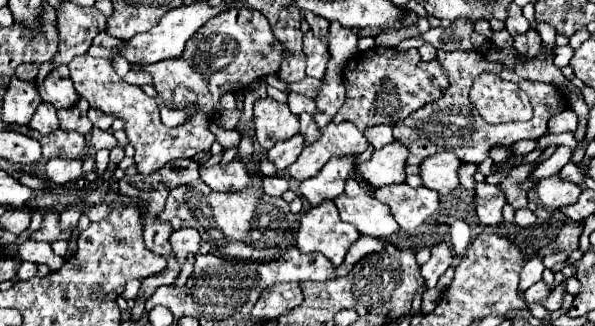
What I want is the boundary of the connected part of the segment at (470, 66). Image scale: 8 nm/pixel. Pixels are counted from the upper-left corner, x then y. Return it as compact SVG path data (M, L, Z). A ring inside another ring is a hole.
M437 50L437 60L445 68L447 78L453 78L445 96L433 104L425 104L425 108L419 108L411 116L407 116L403 122L397 122L393 126L393 136L395 140L403 142L409 148L409 164L421 164L425 158L449 150L457 154L463 162L473 162L481 164L493 146L513 146L519 140L529 140L529 138L539 138L548 132L548 122L555 112L561 112L567 108L567 102L561 94L559 88L545 84L545 82L533 82L533 80L523 80L519 78L513 68L505 68L505 65L485 60L477 50L455 50L455 52L445 52ZM481 73L492 73L507 78L519 88L529 94L529 100L533 104L533 118L529 122L509 122L503 126L491 126L487 124L477 108L469 100L469 90L473 84L473 78Z

